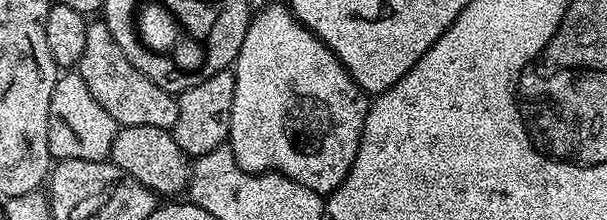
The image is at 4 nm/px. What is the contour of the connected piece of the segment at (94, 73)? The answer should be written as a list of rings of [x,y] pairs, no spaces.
[[[96,19],[89,24],[86,31],[86,51],[82,51],[78,72],[80,78],[86,83],[86,87],[90,87],[90,95],[94,95],[94,99],[98,99],[98,103],[102,103],[102,107],[106,107],[106,111],[110,111],[117,126],[142,127],[145,125],[146,127],[162,127],[169,131],[176,126],[178,119],[176,97],[162,87],[158,87],[146,75],[142,75],[142,71],[138,71],[138,67],[134,67],[134,63],[130,63],[130,59],[126,59],[122,47],[118,47],[118,43],[114,43],[114,35],[110,35],[110,27],[106,27],[103,20]]]

